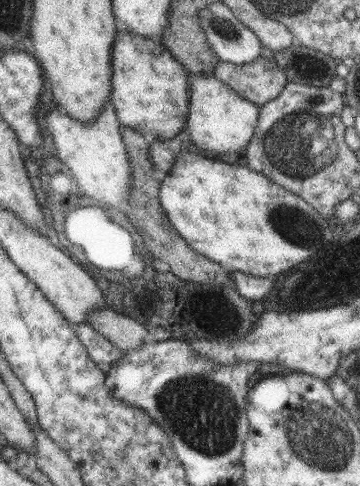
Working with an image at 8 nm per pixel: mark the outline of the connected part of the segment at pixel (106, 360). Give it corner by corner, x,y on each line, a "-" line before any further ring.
70,323
68,325
74,329
74,333
78,336
80,343
84,345
86,353
90,359
94,361
103,372
110,369
110,365
122,357
122,350
118,349
116,345
110,343
106,337
102,337
97,331
94,331
88,323

